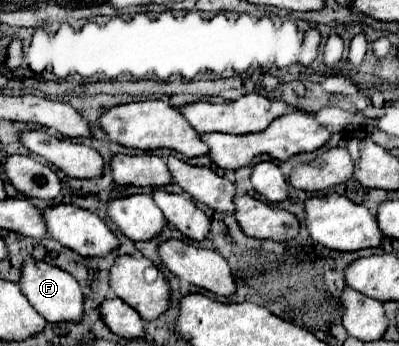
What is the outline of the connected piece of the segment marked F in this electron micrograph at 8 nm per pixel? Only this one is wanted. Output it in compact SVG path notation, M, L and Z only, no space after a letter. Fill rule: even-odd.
M24 261L20 267L20 281L18 281L20 291L26 295L28 303L48 321L48 323L58 323L58 321L78 321L84 313L82 307L82 293L78 281L66 273L60 267L54 267L46 261Z

